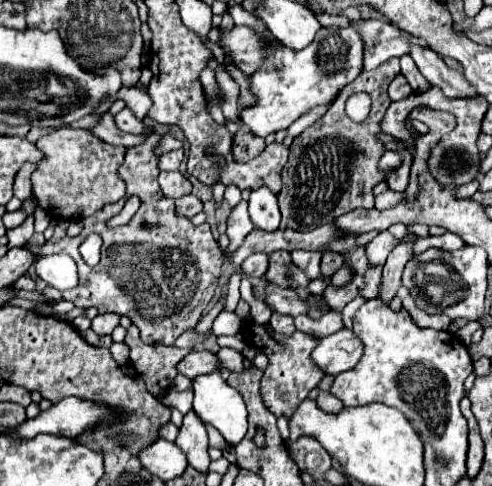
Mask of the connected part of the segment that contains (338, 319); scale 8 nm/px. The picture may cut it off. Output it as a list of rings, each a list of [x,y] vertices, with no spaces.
[[[334,310],[320,316],[320,318],[316,318],[316,320],[310,318],[310,316],[296,316],[294,326],[296,326],[296,330],[312,334],[318,340],[322,340],[328,334],[334,334],[336,330],[342,328],[342,316],[340,316],[340,312],[334,312]]]

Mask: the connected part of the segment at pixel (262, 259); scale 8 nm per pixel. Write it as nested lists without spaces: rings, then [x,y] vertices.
[[[262,252],[248,256],[248,258],[244,260],[244,264],[242,264],[242,272],[244,272],[246,276],[252,276],[252,278],[264,276],[266,270],[268,270],[268,254],[262,254]]]

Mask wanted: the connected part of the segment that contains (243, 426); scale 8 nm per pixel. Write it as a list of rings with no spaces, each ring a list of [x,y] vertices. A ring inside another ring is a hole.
[[[218,370],[204,374],[204,376],[196,376],[194,380],[194,412],[208,424],[212,424],[230,446],[236,446],[248,432],[248,422],[246,422],[246,406],[242,396],[226,384],[226,380],[220,376]]]

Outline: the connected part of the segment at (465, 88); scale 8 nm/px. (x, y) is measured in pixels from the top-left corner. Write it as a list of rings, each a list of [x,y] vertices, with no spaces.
[[[420,46],[412,48],[412,60],[416,62],[422,76],[432,84],[438,86],[444,96],[448,98],[476,98],[476,88],[464,78],[460,70],[448,68],[444,60],[434,50],[424,50]]]

